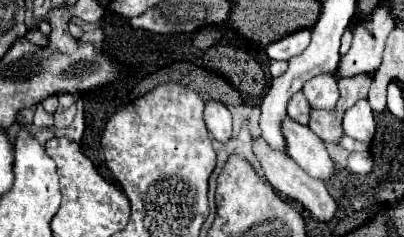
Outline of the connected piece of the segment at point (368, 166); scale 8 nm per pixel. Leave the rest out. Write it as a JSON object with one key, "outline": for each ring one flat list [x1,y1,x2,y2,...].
{"outline":[[368,150,352,152,348,156,348,170,354,174,370,174,374,170,374,160]]}

